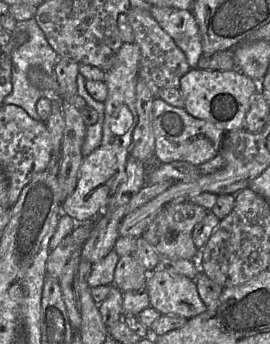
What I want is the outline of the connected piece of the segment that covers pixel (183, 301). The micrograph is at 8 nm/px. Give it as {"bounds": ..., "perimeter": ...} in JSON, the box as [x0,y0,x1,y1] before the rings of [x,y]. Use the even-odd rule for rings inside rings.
{"bounds":[146,268,207,319],"perimeter":[[[157,268],[148,274],[146,290],[149,306],[161,315],[177,315],[191,319],[207,306],[201,300],[195,279]]]}

